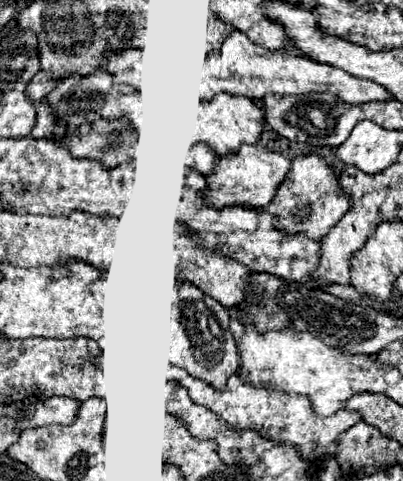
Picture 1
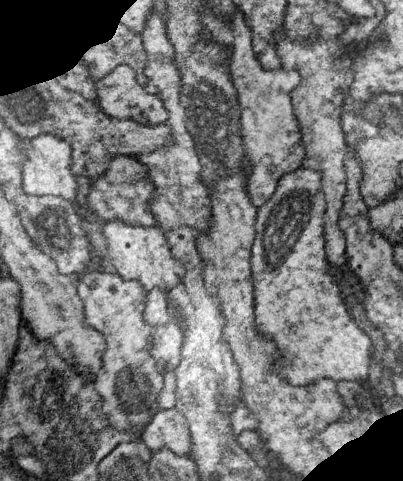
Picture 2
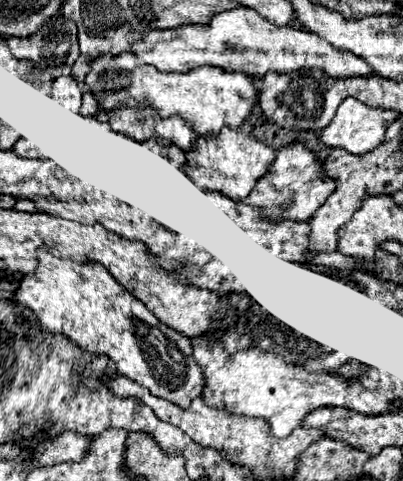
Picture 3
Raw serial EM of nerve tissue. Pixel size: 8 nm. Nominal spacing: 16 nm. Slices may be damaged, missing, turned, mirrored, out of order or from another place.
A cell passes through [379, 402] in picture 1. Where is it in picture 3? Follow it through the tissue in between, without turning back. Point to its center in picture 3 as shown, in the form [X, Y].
[372, 433]

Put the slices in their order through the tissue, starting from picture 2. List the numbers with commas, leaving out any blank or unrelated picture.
2, 3, 1

